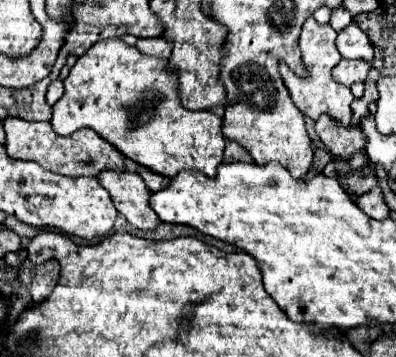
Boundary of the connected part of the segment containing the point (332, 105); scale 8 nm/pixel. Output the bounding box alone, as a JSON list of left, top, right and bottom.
[278,18,352,124]

